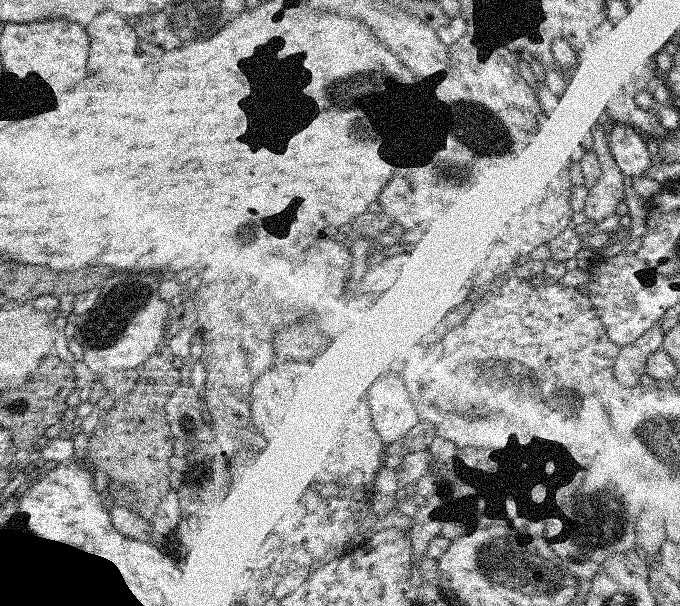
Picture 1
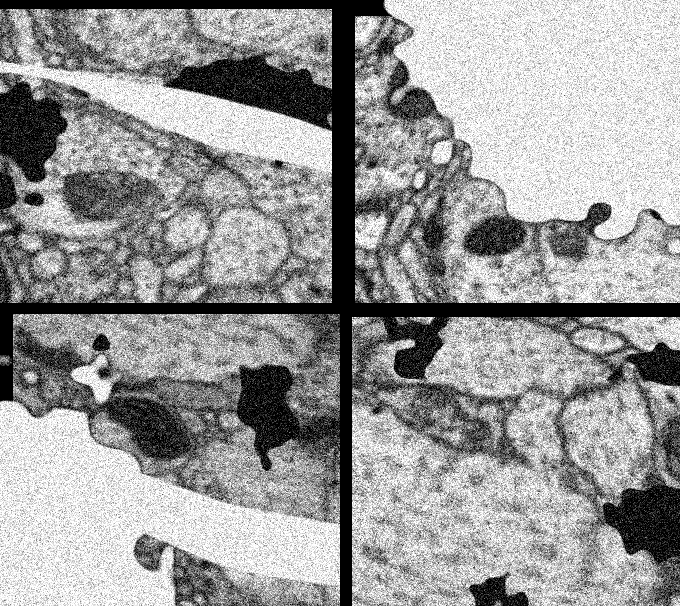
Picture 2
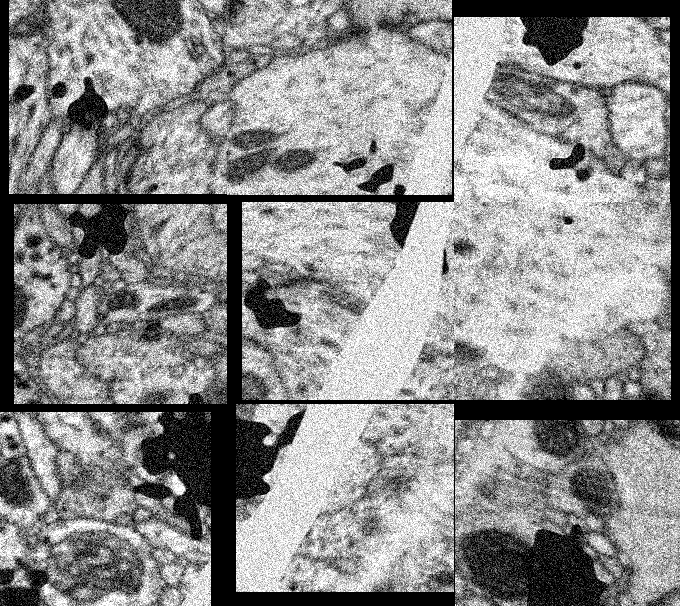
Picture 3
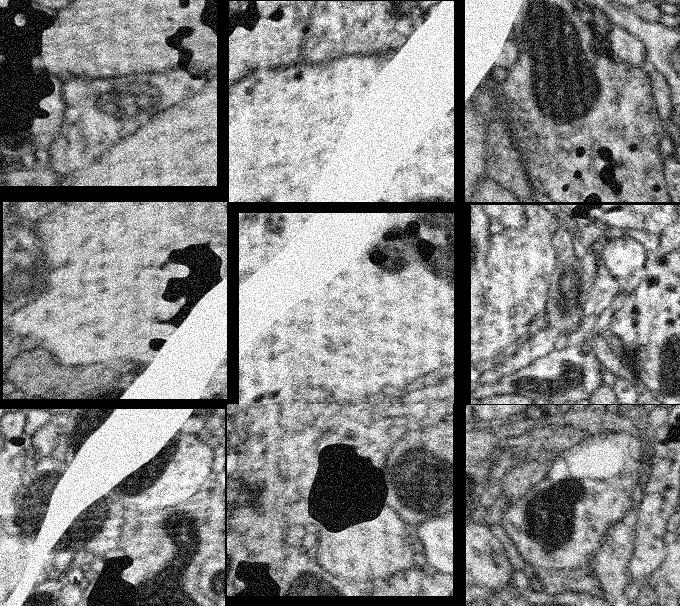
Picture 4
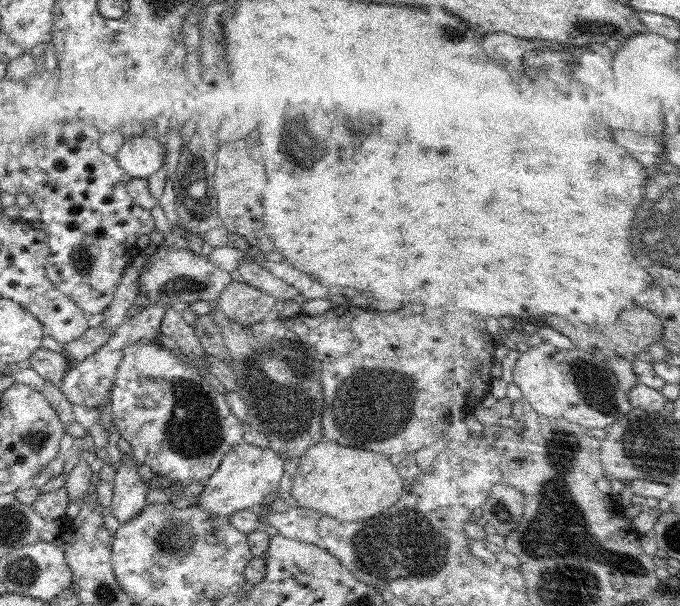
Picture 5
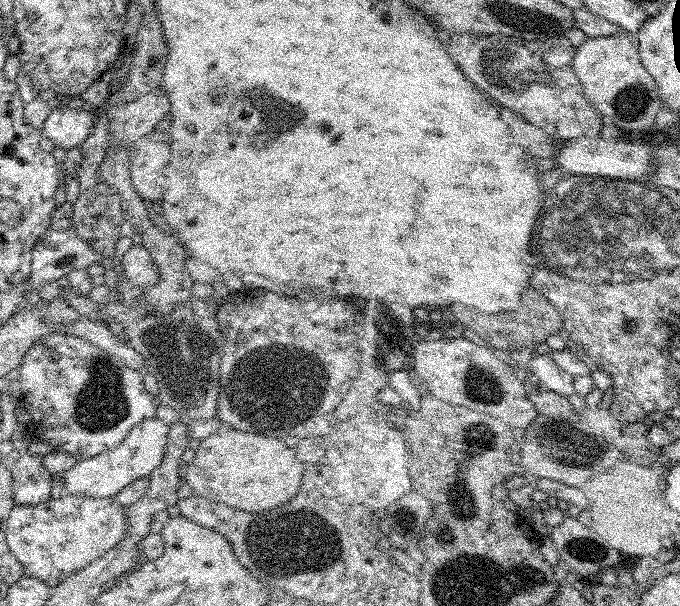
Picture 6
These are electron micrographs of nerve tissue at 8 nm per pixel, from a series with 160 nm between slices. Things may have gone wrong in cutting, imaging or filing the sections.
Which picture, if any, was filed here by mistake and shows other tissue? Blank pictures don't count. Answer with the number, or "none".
none

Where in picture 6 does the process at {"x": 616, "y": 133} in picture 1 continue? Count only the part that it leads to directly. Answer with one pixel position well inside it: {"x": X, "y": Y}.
{"x": 68, "y": 128}

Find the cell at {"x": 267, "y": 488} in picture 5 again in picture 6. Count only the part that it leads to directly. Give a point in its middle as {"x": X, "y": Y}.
{"x": 105, "y": 476}

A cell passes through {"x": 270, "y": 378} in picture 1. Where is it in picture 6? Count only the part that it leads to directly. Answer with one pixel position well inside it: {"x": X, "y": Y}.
{"x": 254, "y": 473}

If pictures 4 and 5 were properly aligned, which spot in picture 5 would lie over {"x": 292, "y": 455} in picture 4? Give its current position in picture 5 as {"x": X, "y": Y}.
{"x": 436, "y": 384}

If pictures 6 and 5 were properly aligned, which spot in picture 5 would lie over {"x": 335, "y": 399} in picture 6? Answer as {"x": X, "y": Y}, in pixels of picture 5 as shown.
{"x": 427, "y": 412}

